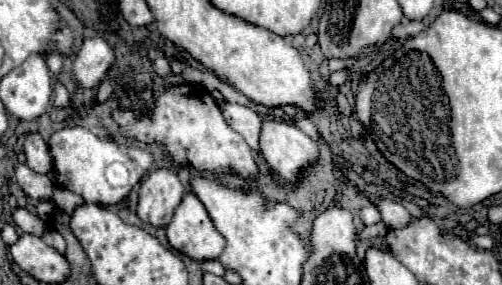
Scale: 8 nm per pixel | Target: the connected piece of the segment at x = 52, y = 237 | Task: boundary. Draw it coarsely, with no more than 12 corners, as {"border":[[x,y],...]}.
{"border":[[55,230],[43,234],[43,242],[65,252],[65,240]]}

